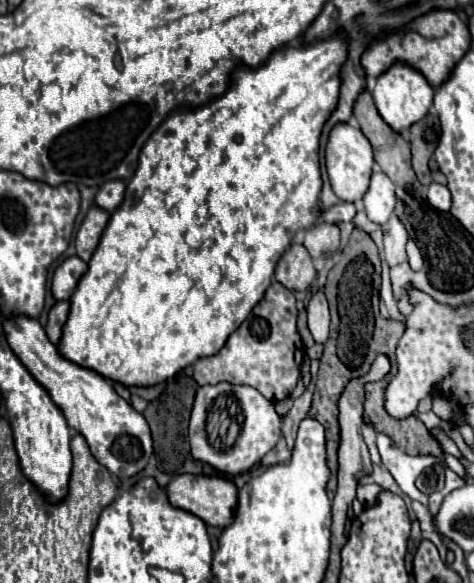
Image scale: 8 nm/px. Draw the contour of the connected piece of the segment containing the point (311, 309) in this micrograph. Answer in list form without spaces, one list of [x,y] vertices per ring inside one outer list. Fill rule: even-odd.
[[[318,291],[310,297],[306,311],[308,311],[308,327],[310,327],[314,341],[326,343],[328,325],[330,325],[330,311],[328,311],[328,299],[326,299],[324,291]]]

